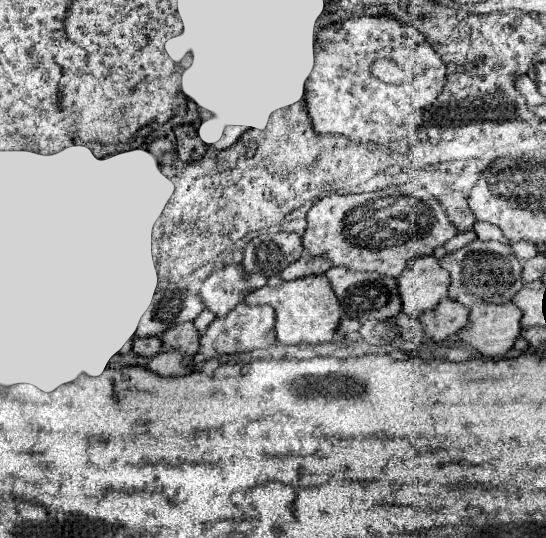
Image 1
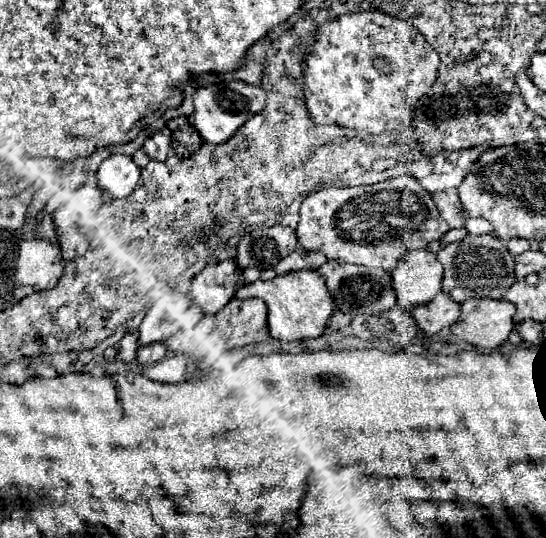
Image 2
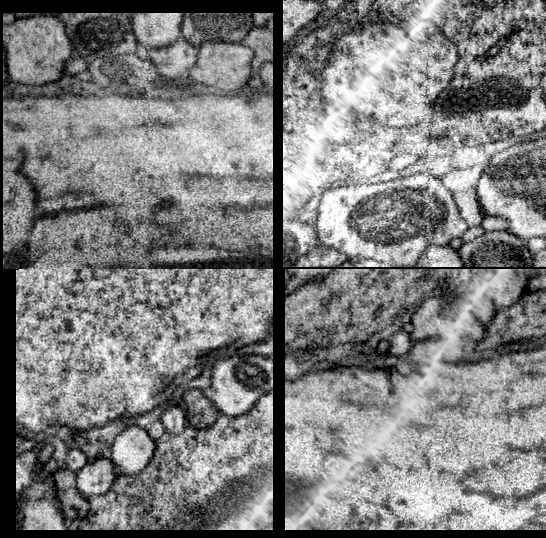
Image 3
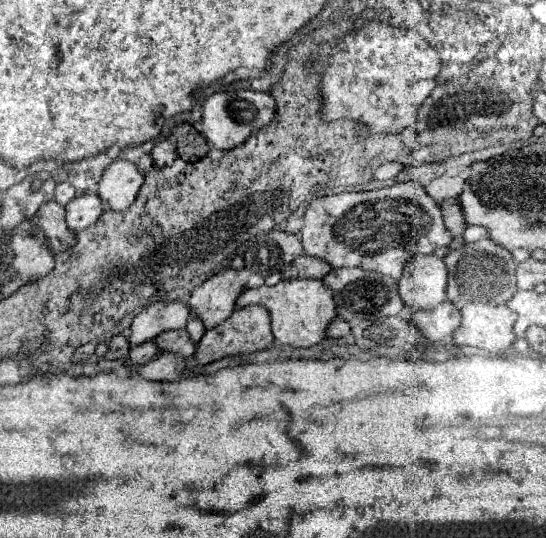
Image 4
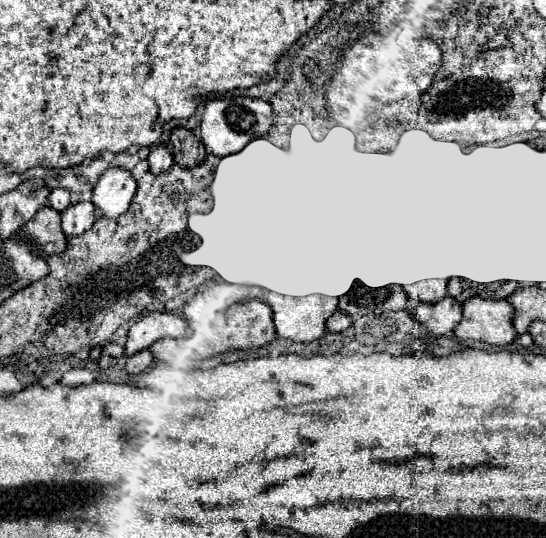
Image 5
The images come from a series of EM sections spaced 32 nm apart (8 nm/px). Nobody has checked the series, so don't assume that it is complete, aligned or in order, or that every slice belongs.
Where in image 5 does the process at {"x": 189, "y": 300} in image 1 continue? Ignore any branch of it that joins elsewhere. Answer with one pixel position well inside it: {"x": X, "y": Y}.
{"x": 155, "y": 326}

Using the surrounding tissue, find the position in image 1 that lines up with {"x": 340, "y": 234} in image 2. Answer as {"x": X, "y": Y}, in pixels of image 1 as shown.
{"x": 346, "y": 240}

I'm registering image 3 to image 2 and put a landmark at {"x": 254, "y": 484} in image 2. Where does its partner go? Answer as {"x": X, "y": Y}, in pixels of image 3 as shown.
{"x": 537, "y": 464}

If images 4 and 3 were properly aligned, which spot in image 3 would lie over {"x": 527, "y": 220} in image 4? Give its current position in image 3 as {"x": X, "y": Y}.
{"x": 542, "y": 211}

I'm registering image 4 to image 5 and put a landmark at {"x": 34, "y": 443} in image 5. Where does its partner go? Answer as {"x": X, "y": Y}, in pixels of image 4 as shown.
{"x": 37, "y": 437}

